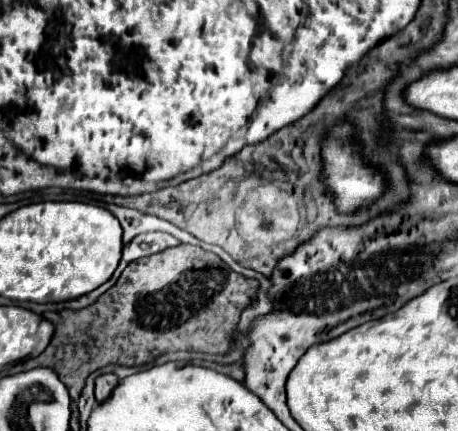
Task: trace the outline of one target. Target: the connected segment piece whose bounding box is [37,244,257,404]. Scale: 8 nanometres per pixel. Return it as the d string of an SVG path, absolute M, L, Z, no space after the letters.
M189 244L165 248L163 252L131 262L119 276L117 284L111 286L95 304L83 310L61 310L51 314L57 332L49 348L37 356L37 366L51 366L61 376L61 382L67 386L75 404L85 386L85 378L93 370L107 364L115 362L125 366L141 366L165 352L179 350L223 354L229 348L229 336L235 330L239 314L251 302L255 288L257 282L253 278L239 276L213 252Z

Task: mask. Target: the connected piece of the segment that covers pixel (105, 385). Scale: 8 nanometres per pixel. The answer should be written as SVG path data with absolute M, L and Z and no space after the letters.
M111 372L101 374L95 380L95 398L97 398L97 402L103 402L111 394L111 390L117 386L117 382L119 382L119 378L115 374L111 374Z

